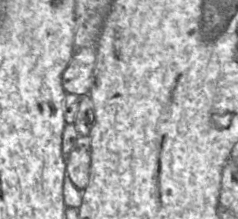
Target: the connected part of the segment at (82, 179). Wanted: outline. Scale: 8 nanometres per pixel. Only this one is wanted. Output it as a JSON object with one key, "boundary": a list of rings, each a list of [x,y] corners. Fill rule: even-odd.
{"boundary":[[[79,136],[74,148],[66,156],[66,172],[74,186],[80,191],[83,191],[89,183],[90,166],[90,136]]]}

